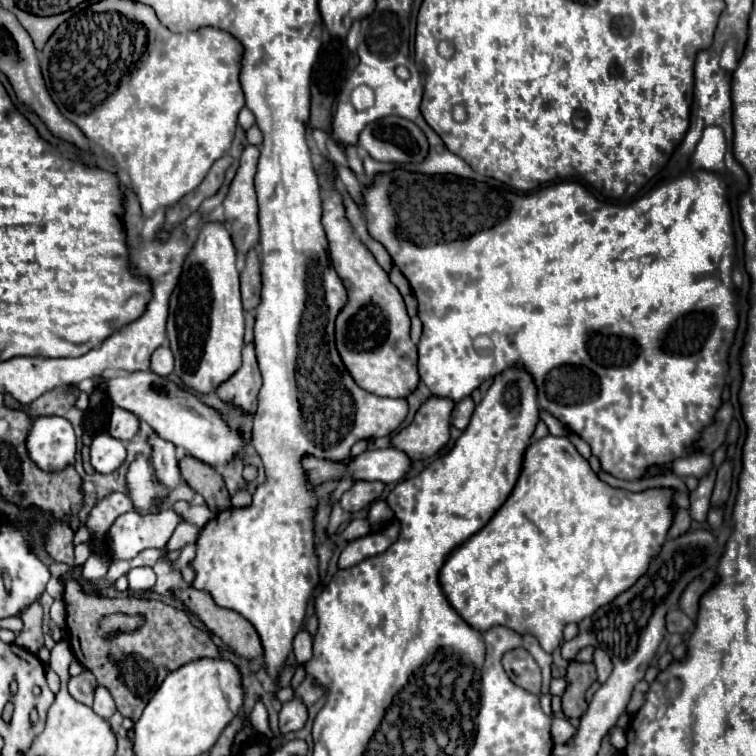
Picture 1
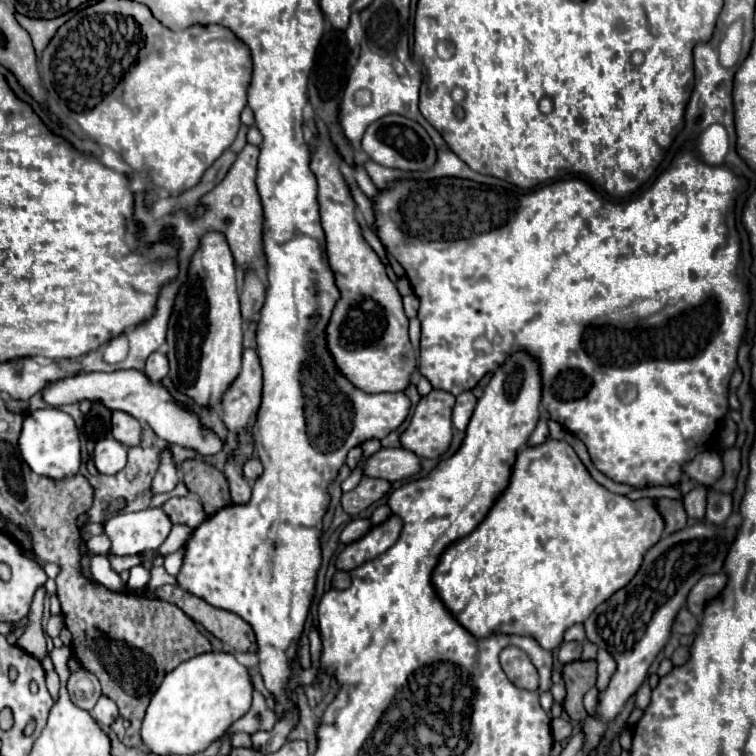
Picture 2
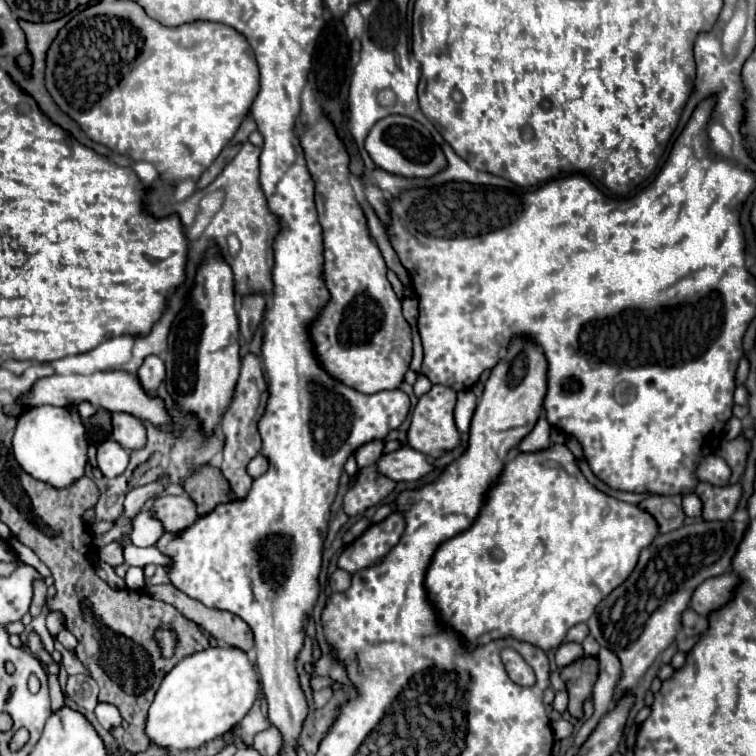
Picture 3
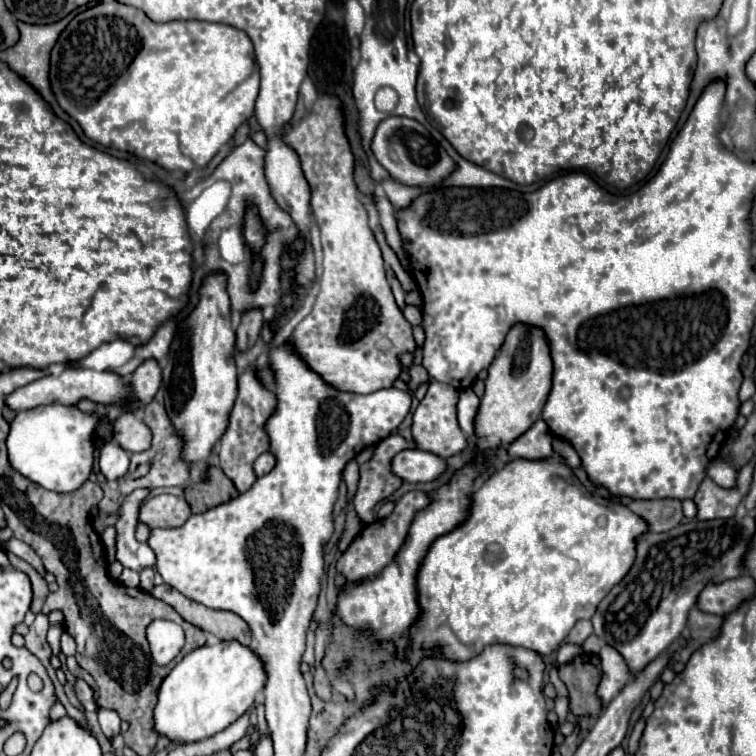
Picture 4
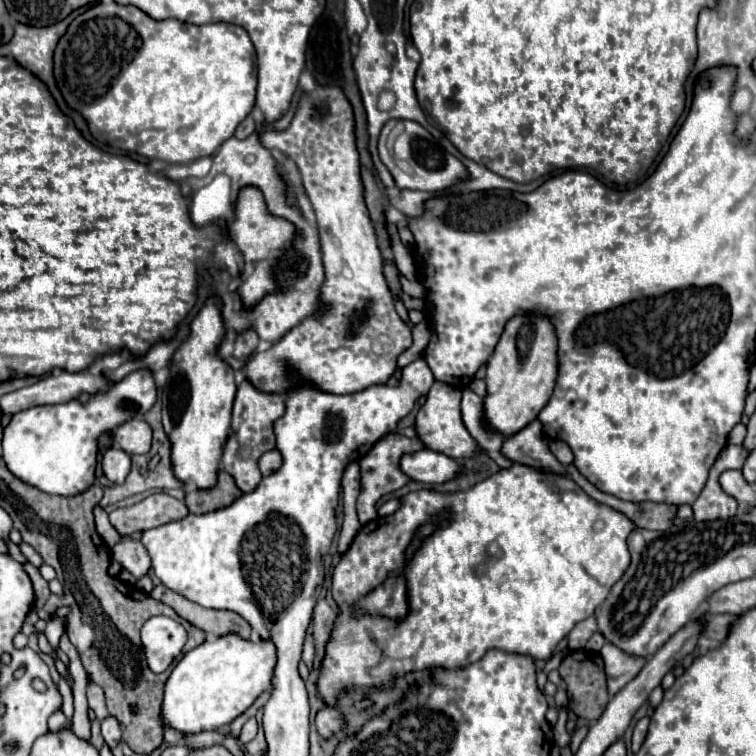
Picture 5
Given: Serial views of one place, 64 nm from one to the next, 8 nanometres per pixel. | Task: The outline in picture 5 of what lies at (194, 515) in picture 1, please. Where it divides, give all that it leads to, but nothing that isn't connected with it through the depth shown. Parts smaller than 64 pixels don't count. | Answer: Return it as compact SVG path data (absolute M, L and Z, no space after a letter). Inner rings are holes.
M160 492L148 496L146 500L134 506L112 510L110 522L124 536L134 534L138 530L150 530L162 524L170 524L172 520L182 520L186 514L188 510L182 500L176 500L170 494Z

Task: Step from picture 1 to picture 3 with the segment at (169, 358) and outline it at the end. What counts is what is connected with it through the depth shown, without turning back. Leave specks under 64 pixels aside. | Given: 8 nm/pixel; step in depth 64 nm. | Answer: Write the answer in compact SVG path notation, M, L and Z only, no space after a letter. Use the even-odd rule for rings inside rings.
M148 356L144 360L144 364L140 366L140 370L138 370L138 378L140 378L142 386L146 390L150 390L150 392L154 392L160 386L160 382L164 380L164 376L166 376L164 360L160 360L158 356Z

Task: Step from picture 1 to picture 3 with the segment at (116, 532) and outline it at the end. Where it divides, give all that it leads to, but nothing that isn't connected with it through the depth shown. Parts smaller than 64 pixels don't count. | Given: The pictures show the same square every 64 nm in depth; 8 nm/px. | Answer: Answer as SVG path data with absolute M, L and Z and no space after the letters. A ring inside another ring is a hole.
M142 510L132 518L130 540L138 548L156 546L156 540L160 540L160 536L164 532L166 532L164 524L160 524L160 520L156 520L156 516L152 516L152 510Z

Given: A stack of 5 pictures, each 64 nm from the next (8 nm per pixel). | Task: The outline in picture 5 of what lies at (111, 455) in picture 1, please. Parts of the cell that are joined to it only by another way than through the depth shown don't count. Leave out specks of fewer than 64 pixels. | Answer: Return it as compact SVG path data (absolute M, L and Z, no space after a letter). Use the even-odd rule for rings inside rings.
M110 446L102 456L102 470L110 482L122 484L130 472L130 454L122 448Z

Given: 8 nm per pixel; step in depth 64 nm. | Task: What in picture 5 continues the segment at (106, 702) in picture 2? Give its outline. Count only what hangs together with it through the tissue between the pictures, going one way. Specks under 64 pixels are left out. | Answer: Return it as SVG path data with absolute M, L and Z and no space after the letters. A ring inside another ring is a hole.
M108 716L108 718L102 720L102 736L104 736L104 740L110 748L114 748L120 742L122 730L120 730L120 724L114 716Z

